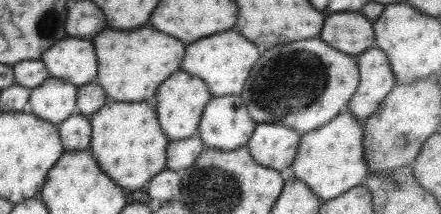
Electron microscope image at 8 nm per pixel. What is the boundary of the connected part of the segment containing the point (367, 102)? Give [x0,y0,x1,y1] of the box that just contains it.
[345,46,397,122]

